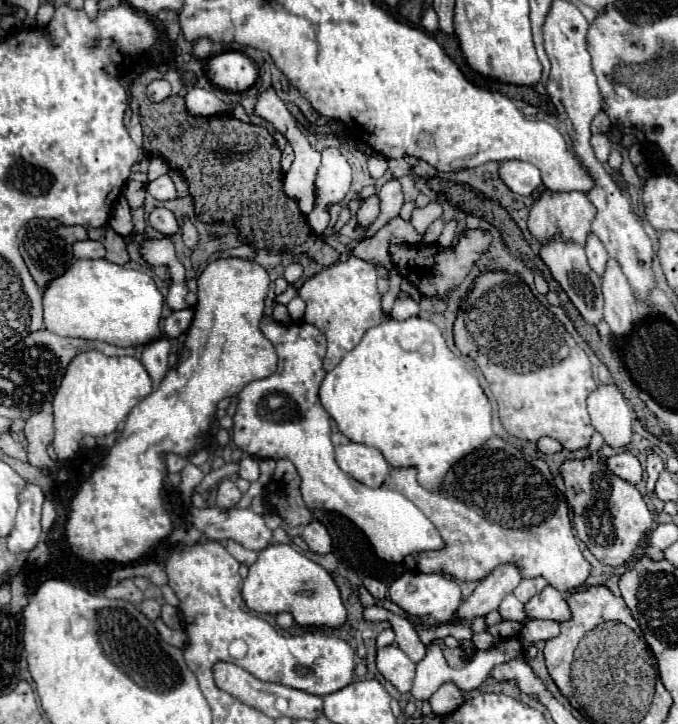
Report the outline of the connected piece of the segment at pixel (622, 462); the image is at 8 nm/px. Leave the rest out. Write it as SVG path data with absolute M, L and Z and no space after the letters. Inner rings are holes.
M630 452L610 456L608 458L608 468L626 482L632 482L632 484L642 482L642 466L640 466L638 458Z

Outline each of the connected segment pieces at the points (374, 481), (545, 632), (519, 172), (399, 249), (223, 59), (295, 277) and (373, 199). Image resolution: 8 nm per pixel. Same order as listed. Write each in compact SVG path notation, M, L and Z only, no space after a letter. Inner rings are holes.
M356 442L336 446L336 464L342 472L370 488L380 488L390 472L390 464L380 450Z
M528 622L522 628L522 636L530 644L540 642L540 640L548 640L548 638L554 638L558 634L560 634L560 622Z
M520 160L500 162L498 176L512 192L522 194L522 196L530 196L540 186L538 168L528 162L520 162Z
M470 230L466 236L460 236L458 244L448 250L442 250L438 246L408 246L408 244L396 244L390 246L390 258L396 266L396 270L408 278L412 284L420 288L420 292L426 298L444 296L450 288L456 288L464 276L470 272L472 264L478 260L478 256L490 246L490 234L482 230Z
M222 52L206 62L206 74L216 88L244 92L258 78L256 64L244 52Z
M292 262L292 264L288 264L288 266L284 268L284 278L286 278L290 284L298 282L298 280L302 278L302 266L300 266L298 262Z
M370 196L368 200L364 200L362 206L360 206L360 210L358 210L358 222L360 222L362 226L372 224L372 222L376 220L378 212L380 212L378 208L380 208L380 200L378 200L378 196Z

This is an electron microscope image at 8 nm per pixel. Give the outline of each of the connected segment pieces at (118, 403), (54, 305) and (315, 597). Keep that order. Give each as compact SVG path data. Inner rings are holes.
M98 350L80 352L66 368L60 388L54 396L54 450L64 464L76 456L76 444L84 436L102 438L112 434L128 412L152 392L150 376L138 356L104 356Z
M104 258L76 260L64 276L56 276L42 292L46 330L116 346L142 346L158 338L162 334L162 302L164 298L148 274L116 266Z
M270 544L258 552L258 560L250 566L248 578L244 580L242 596L254 612L278 614L286 610L300 626L338 628L346 620L346 610L332 576L290 544Z

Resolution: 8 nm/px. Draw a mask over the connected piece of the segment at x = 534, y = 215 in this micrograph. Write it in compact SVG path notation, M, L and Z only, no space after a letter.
M544 190L540 198L532 204L530 214L528 214L528 230L538 242L546 242L550 236L560 234L566 240L574 240L584 246L586 236L590 232L590 224L596 216L596 208L592 202L586 198L586 194L578 192L552 192Z

